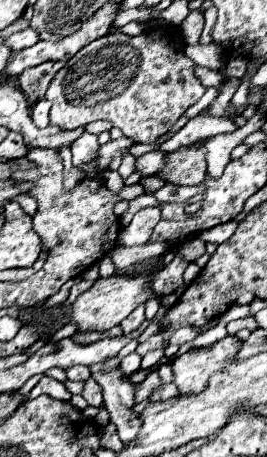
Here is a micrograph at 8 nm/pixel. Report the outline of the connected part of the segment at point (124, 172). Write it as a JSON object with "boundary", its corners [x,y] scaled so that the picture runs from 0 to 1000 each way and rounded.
{"boundary":[[[476,337],[457,346],[453,361],[442,370],[442,379],[453,383],[461,394],[472,394],[498,376],[506,368],[509,344],[491,337]]]}

